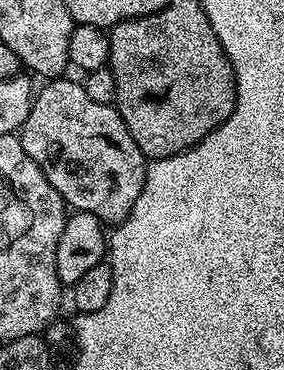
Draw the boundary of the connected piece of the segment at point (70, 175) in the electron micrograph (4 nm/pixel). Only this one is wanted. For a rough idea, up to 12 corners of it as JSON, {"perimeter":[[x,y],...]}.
{"perimeter":[[58,76],[19,137],[66,207],[129,215],[147,159],[116,105]]}

